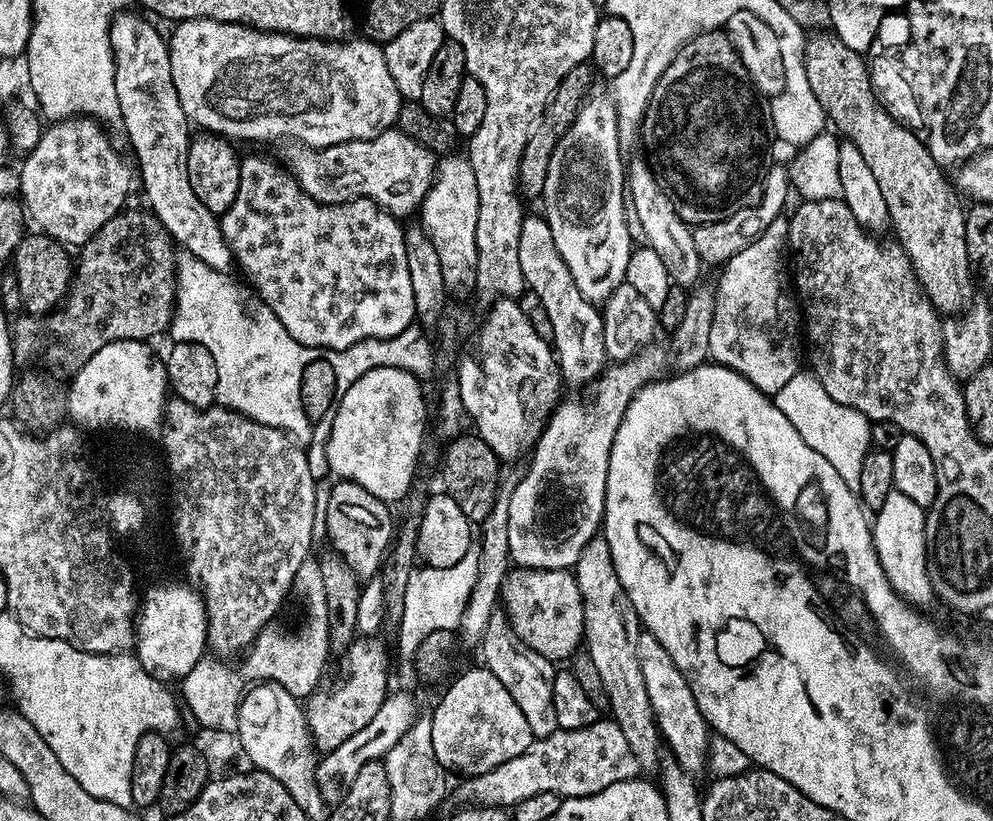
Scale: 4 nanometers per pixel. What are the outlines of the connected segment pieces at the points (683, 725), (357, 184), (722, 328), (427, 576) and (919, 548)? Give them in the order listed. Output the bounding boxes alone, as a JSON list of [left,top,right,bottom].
[[638,630,710,774],[287,130,438,218],[710,214,802,394],[400,550,479,662],[870,490,934,606]]

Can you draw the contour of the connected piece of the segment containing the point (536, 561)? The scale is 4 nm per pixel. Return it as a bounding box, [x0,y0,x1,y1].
[508,347,670,572]

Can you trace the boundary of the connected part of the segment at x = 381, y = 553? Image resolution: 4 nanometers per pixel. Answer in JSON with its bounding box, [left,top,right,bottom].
[326,479,393,582]

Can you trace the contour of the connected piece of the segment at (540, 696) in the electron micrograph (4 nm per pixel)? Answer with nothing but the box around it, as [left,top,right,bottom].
[482,611,558,737]

